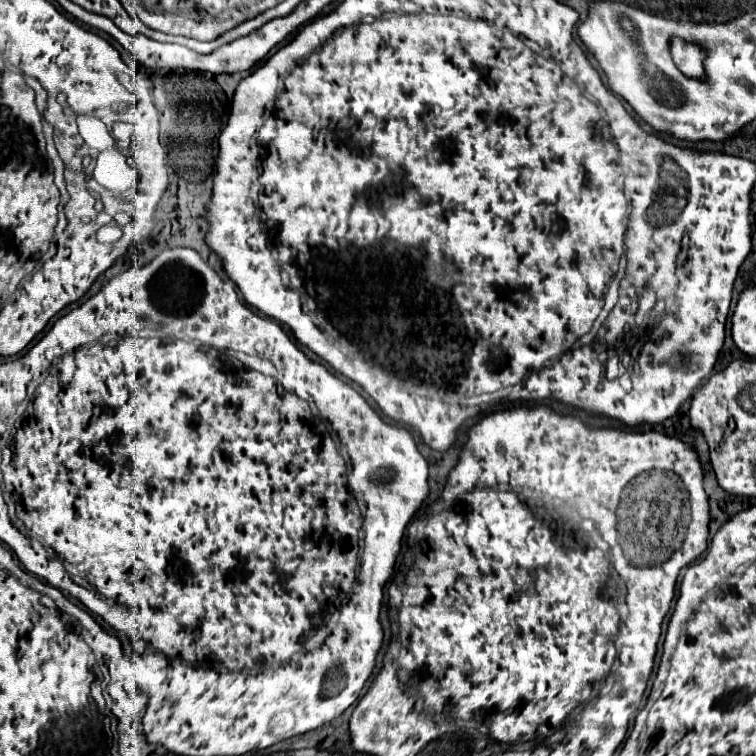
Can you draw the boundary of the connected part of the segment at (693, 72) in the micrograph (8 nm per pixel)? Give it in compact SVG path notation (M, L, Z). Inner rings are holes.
M674 38L672 44L670 44L670 52L672 52L674 62L682 70L682 74L694 76L694 78L696 76L698 78L704 76L704 68L702 68L702 56L704 56L704 52L698 46L694 46L690 42L684 42L680 38Z

